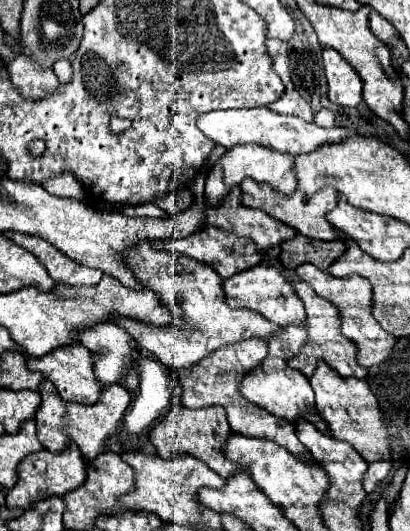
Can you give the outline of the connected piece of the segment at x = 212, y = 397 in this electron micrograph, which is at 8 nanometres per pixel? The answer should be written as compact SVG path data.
M251 339L251 343L239 343L239 347L223 347L223 351L215 351L215 355L211 355L211 359L203 359L203 363L199 363L199 367L193 367L189 373L195 373L193 379L185 379L185 375L189 373L181 373L183 387L197 387L197 409L201 407L211 407L211 405L221 405L227 411L227 419L229 425L235 433L245 435L245 437L263 437L263 439L271 439L277 441L279 445L283 445L291 455L297 455L303 463L307 465L319 465L313 455L301 445L301 441L295 435L295 427L291 427L285 419L273 417L267 413L267 409L247 401L243 397L243 393L239 391L243 379L251 373L253 367L259 367L263 363L263 359L267 357L267 343L259 343L259 339Z

